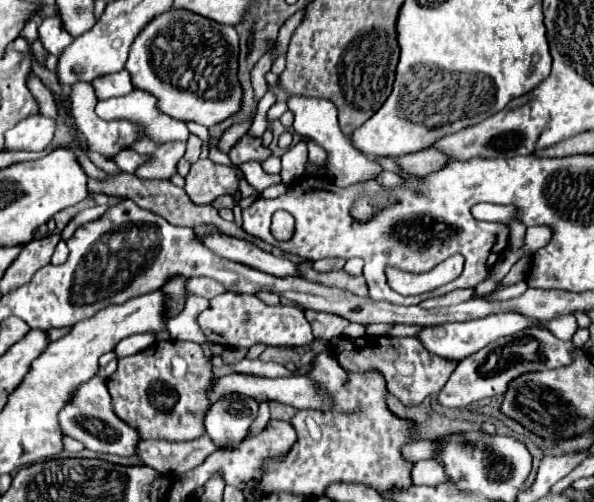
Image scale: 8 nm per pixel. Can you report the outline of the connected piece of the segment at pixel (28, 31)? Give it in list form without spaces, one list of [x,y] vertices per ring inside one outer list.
[[[30,19],[25,23],[20,35],[29,42],[28,52],[31,52],[31,44],[38,38],[38,25],[34,19]]]

